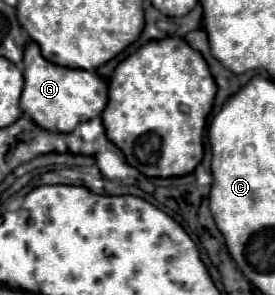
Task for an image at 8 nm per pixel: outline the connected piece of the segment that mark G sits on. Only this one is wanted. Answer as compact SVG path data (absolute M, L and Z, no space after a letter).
M30 42L26 46L22 63L24 90L20 108L23 115L30 116L40 128L50 132L72 132L80 122L102 114L104 104L108 102L108 84L95 71L52 64L40 54L40 46L36 42Z

